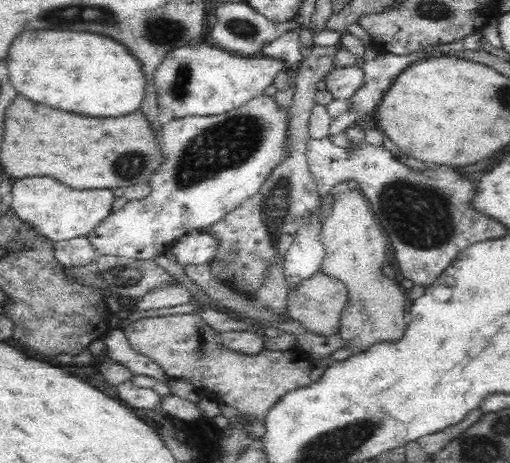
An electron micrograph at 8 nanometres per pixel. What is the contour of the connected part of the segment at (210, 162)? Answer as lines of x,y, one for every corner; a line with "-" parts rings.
260,95
247,102
244,106
236,107
235,110
228,111
225,114
216,116
193,116
181,119
173,119
172,121
162,125
162,129
158,134
158,146
162,148
163,162
159,166
157,172
150,177
147,182
149,185
149,194
140,200
129,201
117,213
107,216
103,222
99,223
89,234
86,235
91,245
95,247
96,254
118,257
125,257
130,259
139,259
145,261
154,261
154,258
164,251
169,250
176,240
183,235
189,234
192,230
206,231
215,222
221,221
229,212
238,208
246,198
257,194
260,186
271,174
271,170
277,168
283,160
285,160
286,134
289,133
289,116
290,111
280,110
273,98
269,95

